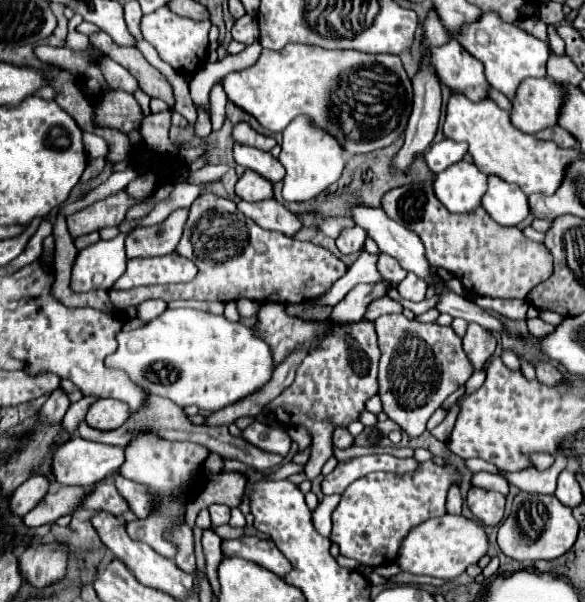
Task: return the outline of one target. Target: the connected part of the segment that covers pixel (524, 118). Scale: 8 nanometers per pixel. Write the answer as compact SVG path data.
M528 78L520 84L512 100L514 108L510 120L526 134L552 128L558 124L566 96L568 88L564 84L554 84L550 78Z

